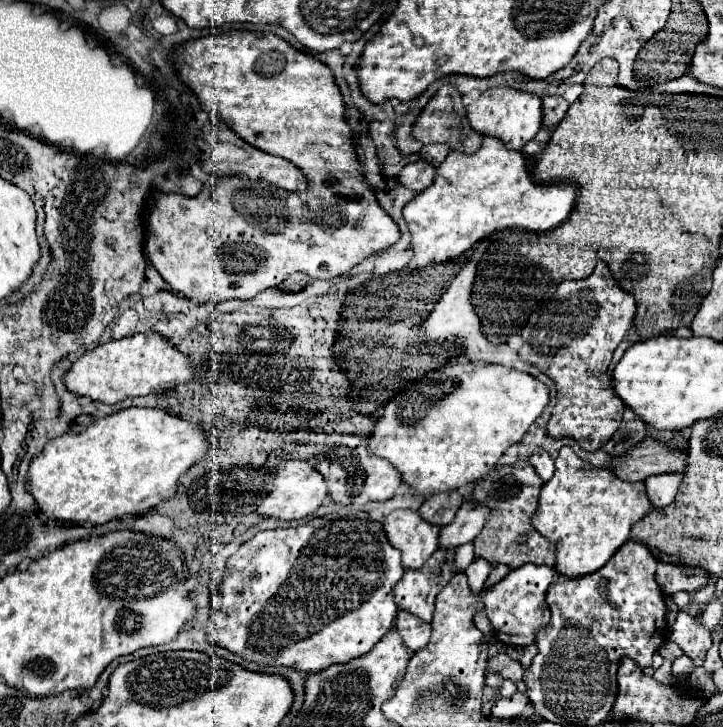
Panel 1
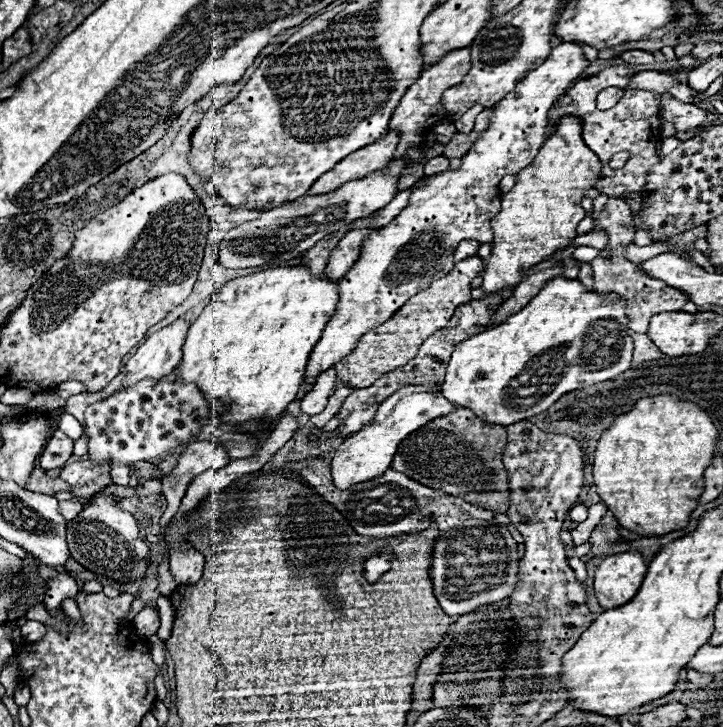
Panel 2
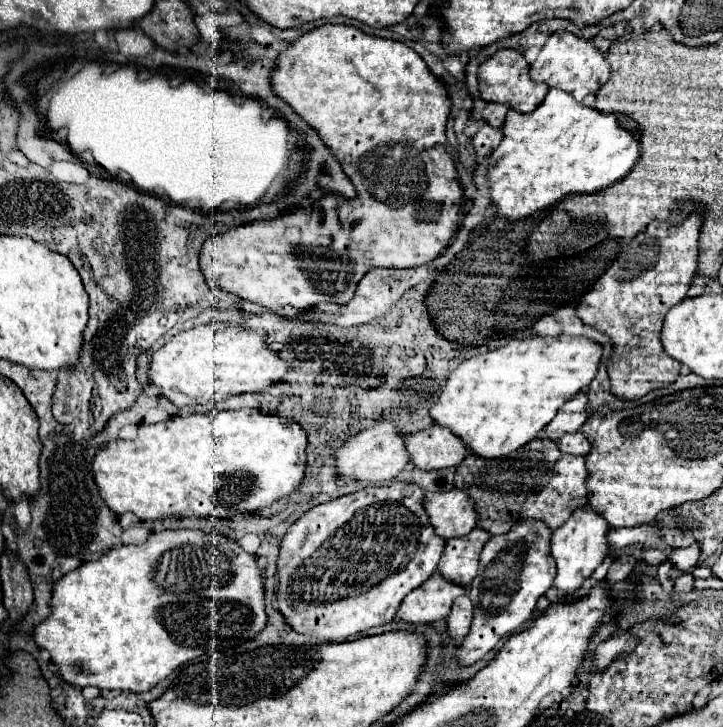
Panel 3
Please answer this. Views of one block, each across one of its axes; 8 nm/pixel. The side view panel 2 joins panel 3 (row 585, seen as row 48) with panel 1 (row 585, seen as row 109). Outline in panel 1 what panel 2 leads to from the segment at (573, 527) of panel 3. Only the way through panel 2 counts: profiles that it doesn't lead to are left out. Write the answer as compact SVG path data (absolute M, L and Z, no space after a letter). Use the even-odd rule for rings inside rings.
M524 564L516 570L512 570L506 578L502 578L498 584L494 584L486 592L486 614L494 626L494 634L504 644L514 646L528 646L534 644L536 634L548 626L550 622L550 608L546 604L546 592L554 580L556 570L550 566L536 566L536 564Z

